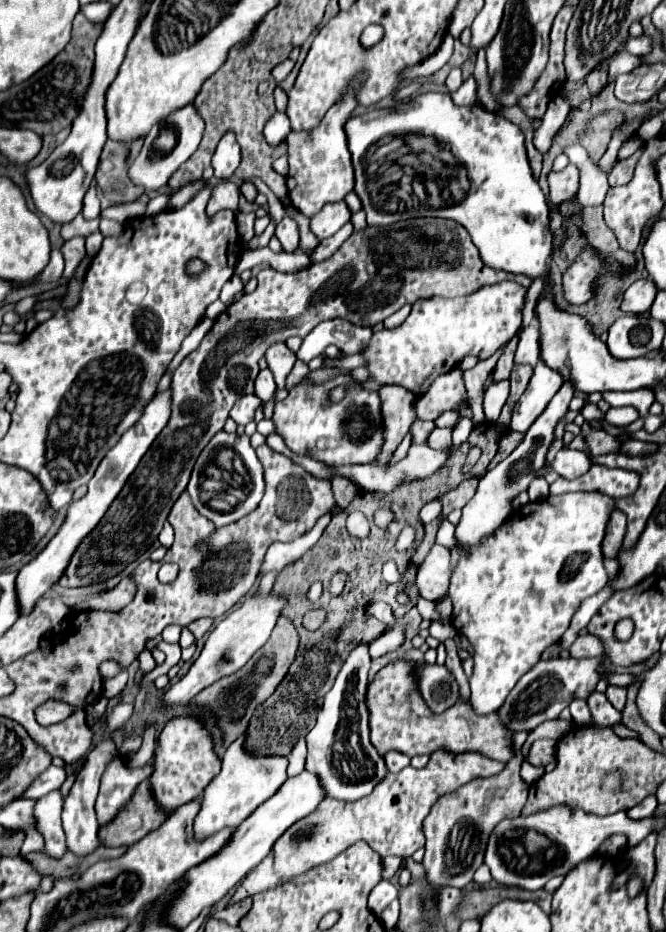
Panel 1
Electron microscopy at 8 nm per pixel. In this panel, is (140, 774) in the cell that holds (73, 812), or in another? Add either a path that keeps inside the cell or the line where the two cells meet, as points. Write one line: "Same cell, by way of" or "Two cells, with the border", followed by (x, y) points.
Two cells, with the border (101, 826), (97, 821), (95, 812), (95, 802), (99, 793), (101, 778), (109, 762), (114, 761), (117, 756), (121, 756)

